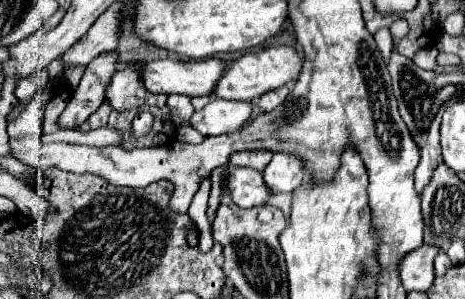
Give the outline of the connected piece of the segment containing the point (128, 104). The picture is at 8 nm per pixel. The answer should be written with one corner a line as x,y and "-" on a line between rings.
130,63
124,69
114,73
106,89
106,99
116,111
128,111
134,107
142,107
144,103
164,107
168,97
146,91
142,81
142,67
138,67
136,63

